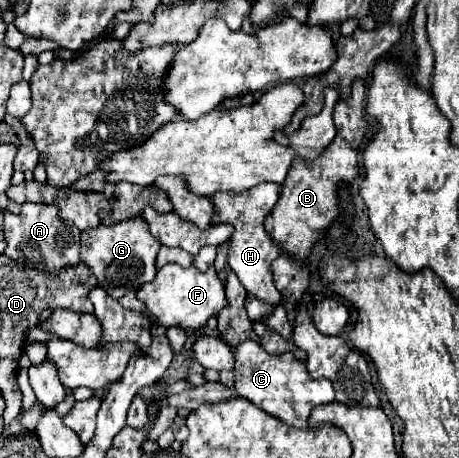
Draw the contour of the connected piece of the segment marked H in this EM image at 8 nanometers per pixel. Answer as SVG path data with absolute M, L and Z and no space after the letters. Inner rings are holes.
M259 184L247 192L217 192L213 196L215 204L215 214L213 214L213 224L219 222L229 222L235 226L235 232L231 236L229 244L229 254L227 254L227 264L229 268L239 276L239 282L245 286L245 290L253 296L257 296L261 302L267 302L271 306L281 304L279 290L273 284L271 276L271 262L281 254L281 246L273 242L273 238L267 234L263 222L265 216L273 210L279 198L279 184Z

